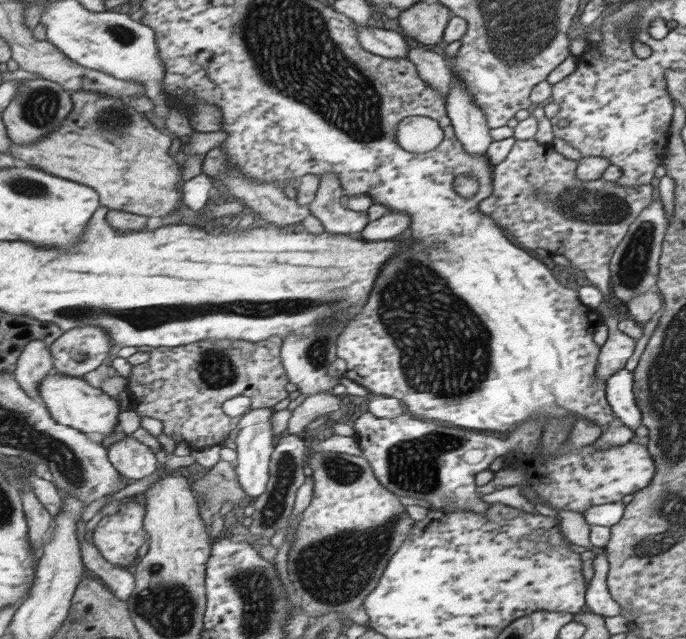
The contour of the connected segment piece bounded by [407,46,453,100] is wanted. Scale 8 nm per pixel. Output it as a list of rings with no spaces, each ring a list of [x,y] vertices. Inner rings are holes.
[[[424,46],[411,48],[407,56],[415,66],[421,77],[437,91],[441,92],[444,100],[453,82],[452,70],[447,65],[446,57],[425,49]]]

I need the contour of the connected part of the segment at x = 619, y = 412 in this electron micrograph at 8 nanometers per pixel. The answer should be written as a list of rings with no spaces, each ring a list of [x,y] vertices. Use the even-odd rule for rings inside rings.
[[[619,370],[605,380],[605,395],[622,424],[635,431],[642,426],[642,415],[635,401],[633,382],[632,371]]]

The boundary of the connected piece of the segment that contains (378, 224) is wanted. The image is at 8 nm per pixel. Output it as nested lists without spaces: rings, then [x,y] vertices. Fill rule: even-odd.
[[[389,212],[378,220],[369,222],[359,233],[351,234],[364,240],[392,240],[409,227],[410,217],[406,213]]]

